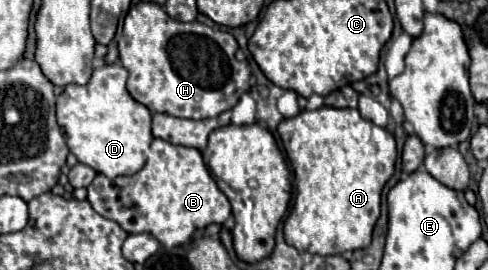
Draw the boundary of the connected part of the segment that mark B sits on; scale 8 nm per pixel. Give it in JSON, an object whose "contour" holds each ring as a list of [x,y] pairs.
{"contour":[[[154,139],[148,161],[138,173],[130,177],[116,177],[116,179],[108,179],[106,175],[98,173],[94,181],[88,185],[88,201],[96,213],[116,221],[126,233],[146,231],[152,233],[162,245],[182,245],[194,235],[196,229],[204,229],[210,223],[222,225],[230,217],[230,201],[218,189],[214,177],[210,175],[208,167],[202,161],[200,151],[184,145],[172,145],[164,139]]]}

